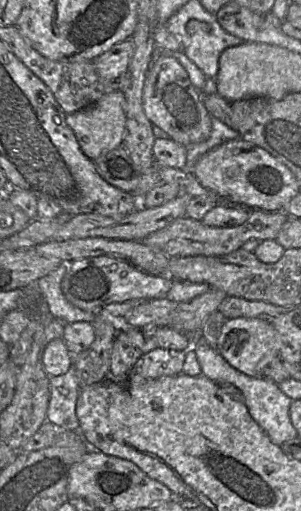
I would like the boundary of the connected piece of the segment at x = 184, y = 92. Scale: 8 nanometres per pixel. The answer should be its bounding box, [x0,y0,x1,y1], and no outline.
[143,53,211,147]

